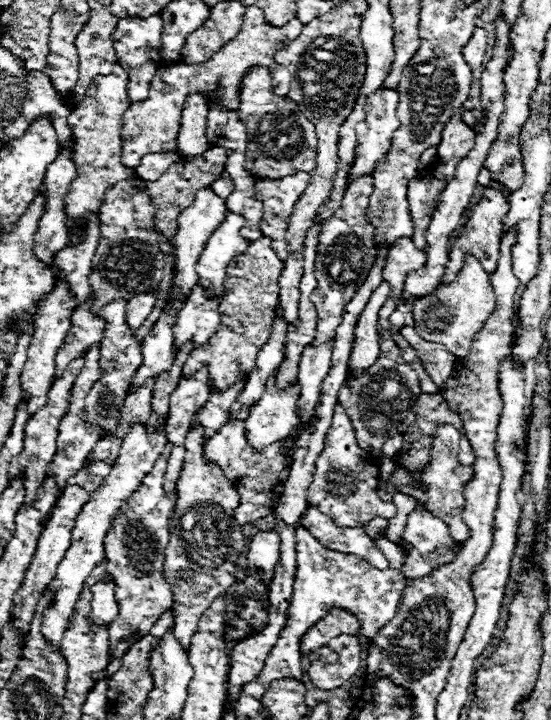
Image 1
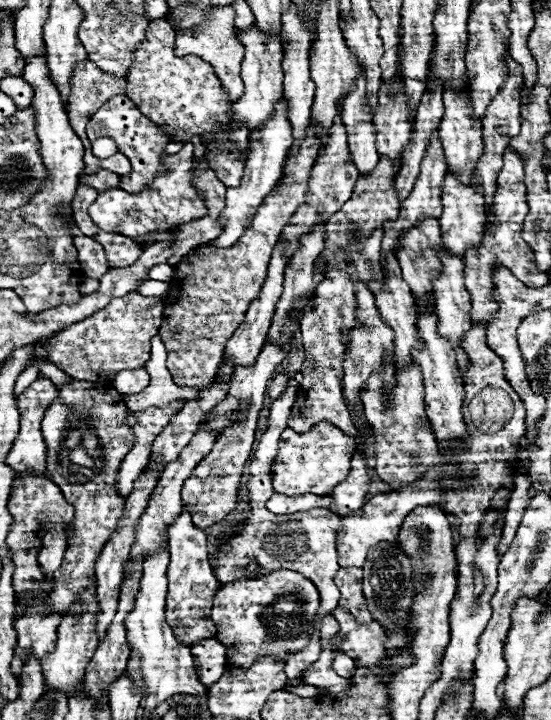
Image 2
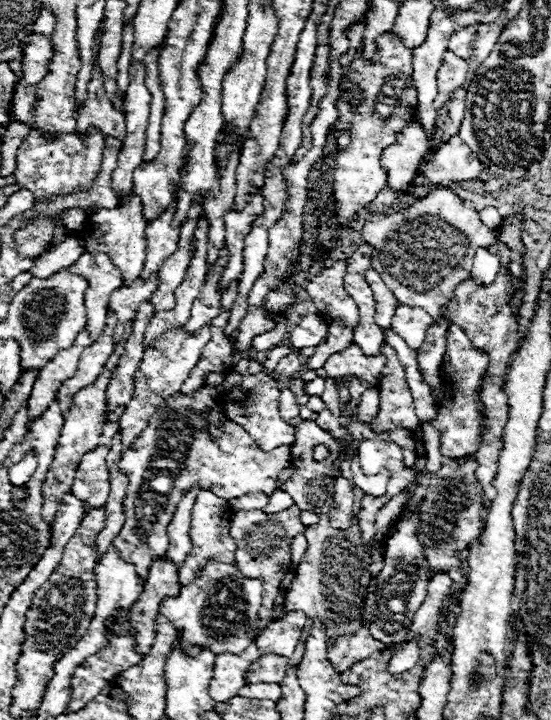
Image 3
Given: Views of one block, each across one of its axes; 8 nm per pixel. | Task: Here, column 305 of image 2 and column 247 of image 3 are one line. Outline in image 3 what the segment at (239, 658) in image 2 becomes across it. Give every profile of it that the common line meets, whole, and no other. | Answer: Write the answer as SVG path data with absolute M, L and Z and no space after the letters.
M212 560L200 578L196 578L186 588L180 588L180 594L176 598L166 598L160 604L160 614L170 620L170 624L180 632L180 646L188 656L196 656L200 648L208 648L210 652L222 654L240 654L246 650L256 634L260 636L264 628L258 630L260 612L262 606L262 584L260 580L242 576L234 566L220 564Z

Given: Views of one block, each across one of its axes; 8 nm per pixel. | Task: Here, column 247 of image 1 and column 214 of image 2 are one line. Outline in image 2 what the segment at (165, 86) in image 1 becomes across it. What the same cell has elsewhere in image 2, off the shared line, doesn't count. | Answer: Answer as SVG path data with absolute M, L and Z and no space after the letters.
M230 6L212 7L208 14L208 24L204 28L196 28L196 32L180 32L180 36L176 36L176 56L200 56L202 60L206 60L208 64L212 64L212 68L216 70L216 76L222 84L222 88L226 90L230 100L236 100L242 96L242 80L240 80L240 62L244 56L244 48L240 46L240 42L236 40L236 30L234 30L234 12Z

